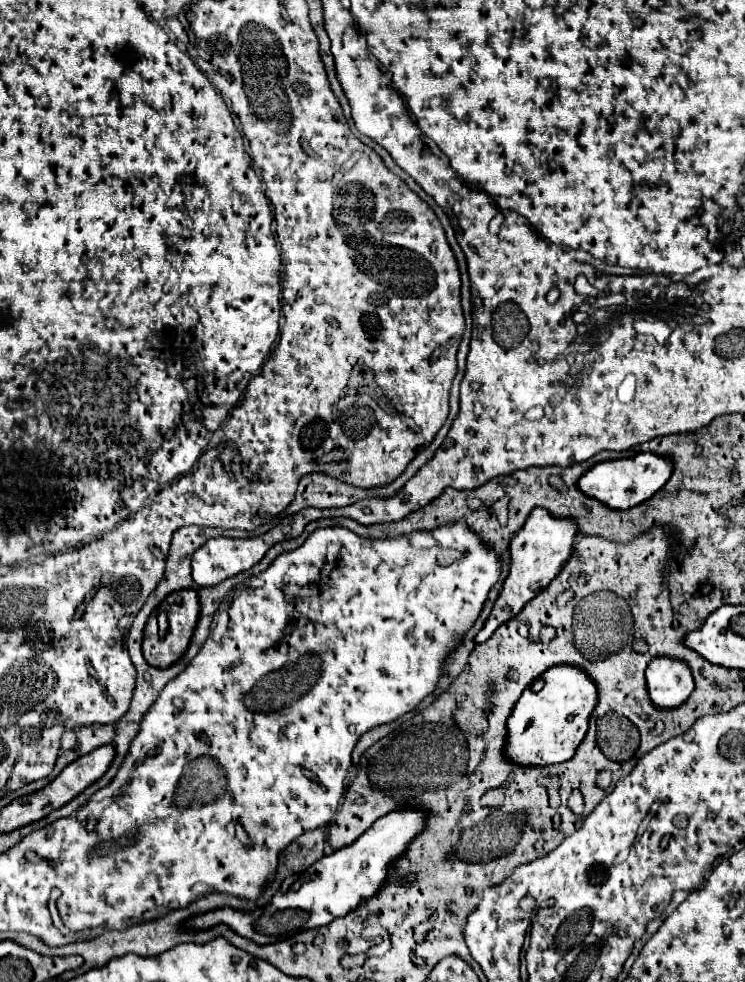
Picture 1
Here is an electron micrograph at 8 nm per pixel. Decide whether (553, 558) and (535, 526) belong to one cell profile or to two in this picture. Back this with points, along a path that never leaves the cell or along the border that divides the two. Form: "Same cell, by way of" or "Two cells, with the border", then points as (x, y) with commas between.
Same cell, by way of (552, 558)

